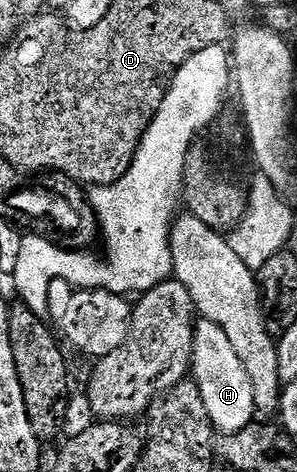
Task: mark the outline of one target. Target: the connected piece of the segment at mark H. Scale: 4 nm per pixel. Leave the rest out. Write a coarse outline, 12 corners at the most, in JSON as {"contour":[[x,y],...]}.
{"contour":[[194,325],[192,379],[222,435],[255,422],[252,381],[224,329]]}

